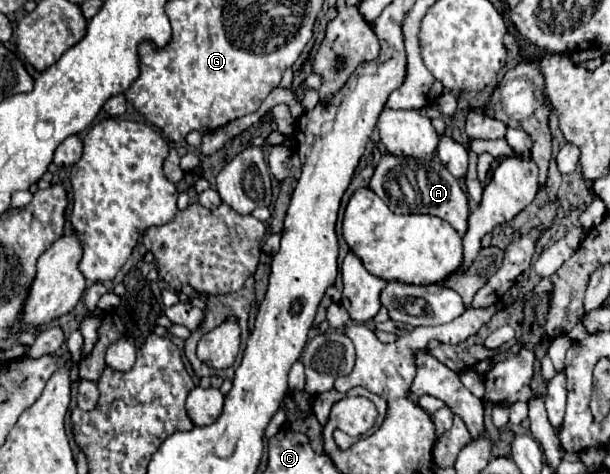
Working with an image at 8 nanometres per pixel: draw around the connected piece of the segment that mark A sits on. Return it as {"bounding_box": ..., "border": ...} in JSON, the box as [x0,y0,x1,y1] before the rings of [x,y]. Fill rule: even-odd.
{"bounding_box":[370,155,468,235],"border":[[[382,155],[376,165],[376,171],[370,179],[370,189],[384,201],[394,213],[428,213],[448,221],[460,235],[468,231],[468,193],[462,189],[462,183],[442,165],[438,157],[432,159],[412,159],[412,157],[396,157]],[[406,179],[412,185],[406,189]]]}

